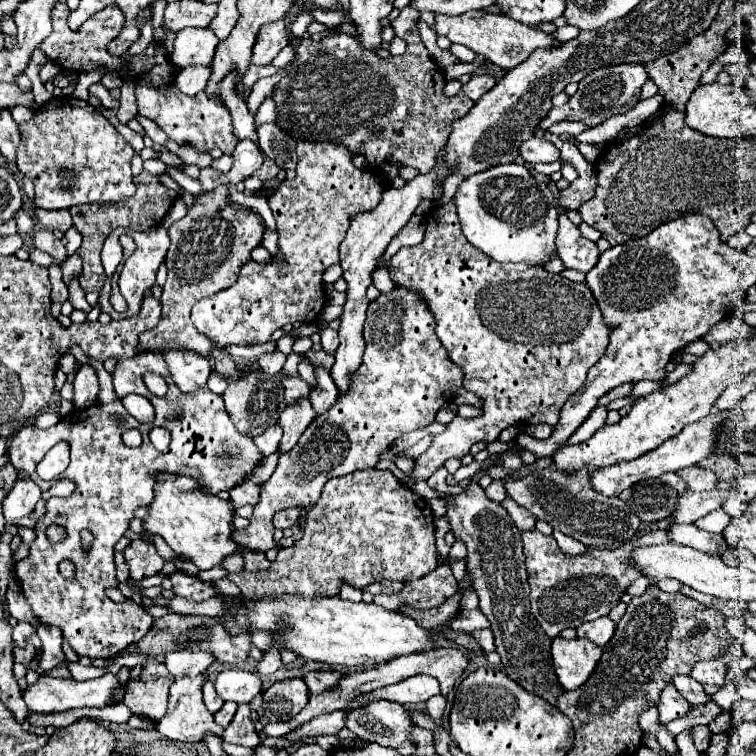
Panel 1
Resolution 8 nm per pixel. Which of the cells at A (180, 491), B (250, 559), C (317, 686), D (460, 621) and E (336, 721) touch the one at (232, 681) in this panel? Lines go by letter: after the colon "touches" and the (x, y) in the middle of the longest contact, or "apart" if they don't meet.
A: apart
B: apart
C: apart
D: apart
E: apart

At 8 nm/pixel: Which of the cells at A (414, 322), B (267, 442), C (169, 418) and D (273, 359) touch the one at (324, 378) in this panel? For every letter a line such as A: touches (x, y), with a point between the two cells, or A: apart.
A: touches (330, 407)
B: apart
C: apart
D: apart

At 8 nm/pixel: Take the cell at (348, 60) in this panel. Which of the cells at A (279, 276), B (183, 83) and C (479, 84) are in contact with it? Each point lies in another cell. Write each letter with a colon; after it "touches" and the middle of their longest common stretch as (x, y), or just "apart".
A: touches (328, 141)
B: apart
C: touches (467, 96)

